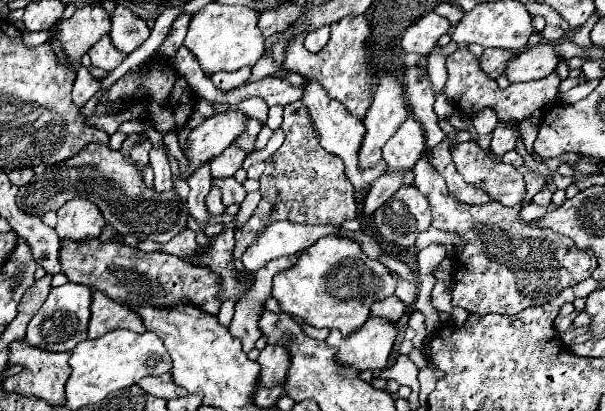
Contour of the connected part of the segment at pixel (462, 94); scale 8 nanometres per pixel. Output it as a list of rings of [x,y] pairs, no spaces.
[[[456,50],[454,54],[448,56],[446,60],[446,68],[448,68],[448,82],[446,82],[446,88],[444,88],[444,94],[446,98],[454,104],[454,108],[460,112],[460,114],[476,114],[484,108],[492,108],[498,118],[502,122],[508,122],[508,120],[514,120],[514,122],[522,122],[524,118],[528,118],[534,110],[540,110],[544,108],[544,104],[552,98],[556,98],[558,94],[558,84],[560,84],[560,78],[558,74],[554,76],[548,76],[544,80],[532,80],[532,82],[518,82],[518,84],[510,84],[506,90],[498,88],[496,80],[492,80],[482,68],[480,68],[480,62],[478,58],[470,52],[470,50]]]

